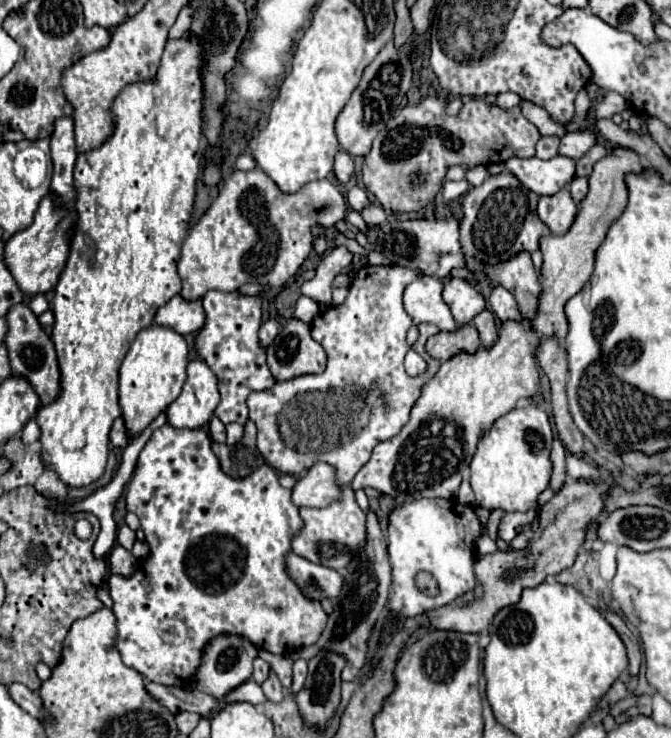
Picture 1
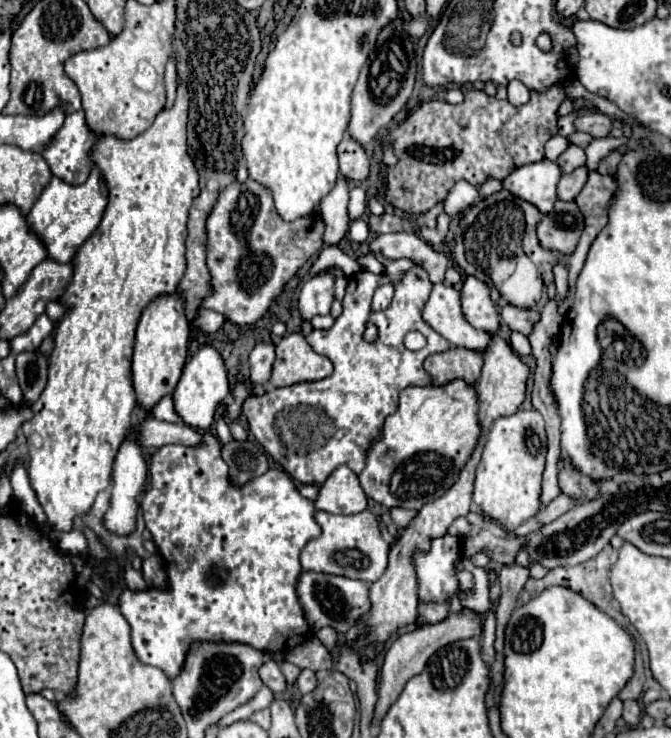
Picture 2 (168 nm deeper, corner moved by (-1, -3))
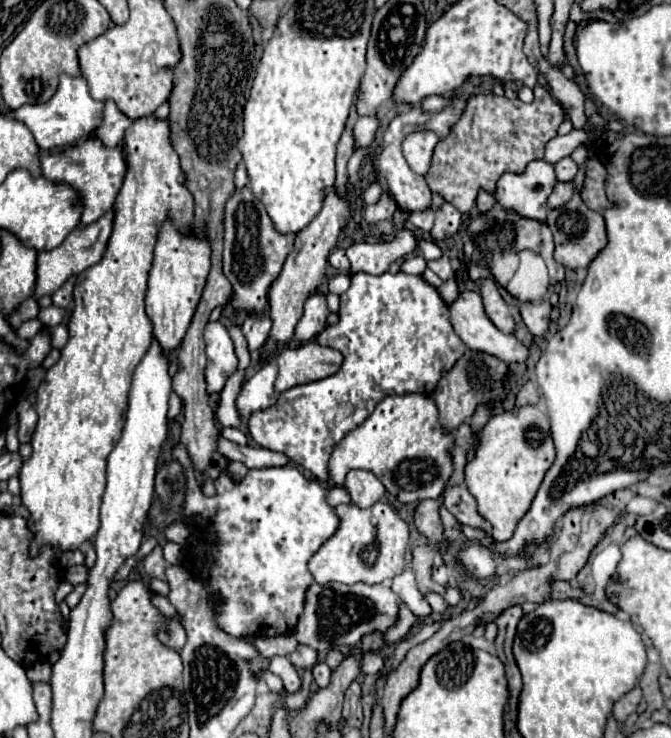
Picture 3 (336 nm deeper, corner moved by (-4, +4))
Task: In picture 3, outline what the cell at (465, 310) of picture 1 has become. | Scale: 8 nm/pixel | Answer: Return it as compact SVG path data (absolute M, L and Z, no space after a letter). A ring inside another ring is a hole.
M485 279L479 283L481 285L481 297L485 303L485 311L489 315L489 319L503 331L503 333L513 333L515 331L515 321L509 313L509 307L505 303L505 299L501 297L497 283L491 279Z

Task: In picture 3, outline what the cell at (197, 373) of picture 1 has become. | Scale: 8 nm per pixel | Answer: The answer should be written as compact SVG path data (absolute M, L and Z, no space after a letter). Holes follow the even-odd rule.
M213 321L205 327L205 351L207 351L207 393L221 391L227 377L237 369L237 355L229 331L223 323Z

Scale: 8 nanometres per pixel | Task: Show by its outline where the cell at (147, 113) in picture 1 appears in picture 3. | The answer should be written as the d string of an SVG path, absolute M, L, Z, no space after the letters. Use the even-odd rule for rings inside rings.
M153 115L149 117L141 117L137 119L127 131L125 131L125 159L127 159L127 175L123 181L123 187L117 195L115 201L115 221L113 221L113 233L107 245L107 251L103 255L103 259L99 263L95 263L93 267L85 269L83 273L77 275L77 285L73 291L73 309L71 309L71 319L69 319L69 341L67 345L61 349L61 359L45 373L39 389L37 389L37 403L35 403L35 411L39 415L37 421L37 429L33 435L33 453L31 457L23 463L21 471L19 471L19 481L21 481L21 505L29 511L29 519L27 519L27 527L33 535L31 545L29 545L29 555L37 557L41 547L49 545L53 549L59 551L77 551L85 541L89 541L97 529L99 529L99 507L101 507L101 495L105 491L105 459L109 457L109 451L113 451L113 443L117 443L117 439L121 437L121 427L125 423L125 407L127 407L127 395L129 395L129 383L133 377L133 371L137 367L137 363L141 363L141 359L145 357L145 351L149 349L149 343L153 339L153 325L149 315L145 313L145 293L147 293L147 277L149 277L149 269L151 269L151 261L153 261L153 247L157 241L157 231L161 227L161 223L165 219L173 219L179 227L189 227L193 223L193 197L189 193L189 189L185 187L185 175L181 171L179 165L179 155L173 151L171 139L169 139L169 121L167 119L155 119Z

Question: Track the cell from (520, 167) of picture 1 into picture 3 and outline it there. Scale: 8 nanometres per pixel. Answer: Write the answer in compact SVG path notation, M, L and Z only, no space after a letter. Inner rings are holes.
M533 161L525 173L505 173L499 179L495 201L505 211L513 211L515 215L545 223L547 197L553 191L555 183L557 179L553 165L545 161Z

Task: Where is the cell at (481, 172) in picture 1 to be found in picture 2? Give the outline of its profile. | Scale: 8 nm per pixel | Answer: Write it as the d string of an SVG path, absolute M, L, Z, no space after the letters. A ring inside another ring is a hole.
M456 182L444 202L444 210L450 216L456 216L456 214L464 212L468 206L472 206L474 202L478 202L478 198L480 198L478 186L470 184L470 182Z

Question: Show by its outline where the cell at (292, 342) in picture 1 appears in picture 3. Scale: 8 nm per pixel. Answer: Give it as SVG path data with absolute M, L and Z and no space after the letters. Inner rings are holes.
M311 341L299 349L283 349L275 363L279 367L275 391L281 393L291 387L335 375L343 363L343 355L331 347Z

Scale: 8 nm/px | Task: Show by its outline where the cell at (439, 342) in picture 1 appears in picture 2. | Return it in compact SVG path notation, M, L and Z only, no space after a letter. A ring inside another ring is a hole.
M456 346L442 354L430 354L430 358L424 360L424 368L432 374L434 384L446 384L452 378L464 378L466 382L476 384L482 362L482 352Z

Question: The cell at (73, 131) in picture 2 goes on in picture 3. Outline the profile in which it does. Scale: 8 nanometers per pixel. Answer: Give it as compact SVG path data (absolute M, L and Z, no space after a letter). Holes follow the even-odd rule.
M109 99L105 103L105 111L103 111L103 121L101 125L95 129L95 135L103 139L103 143L107 147L115 147L123 135L125 135L125 129L133 123L133 119L129 119L125 113L121 113L117 109L117 105Z

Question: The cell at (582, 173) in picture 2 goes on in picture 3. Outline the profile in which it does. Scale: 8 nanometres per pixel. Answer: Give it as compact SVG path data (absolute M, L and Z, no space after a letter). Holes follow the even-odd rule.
M557 183L553 193L547 199L547 207L549 209L561 207L561 205L565 205L571 199L571 195L573 195L573 183Z

